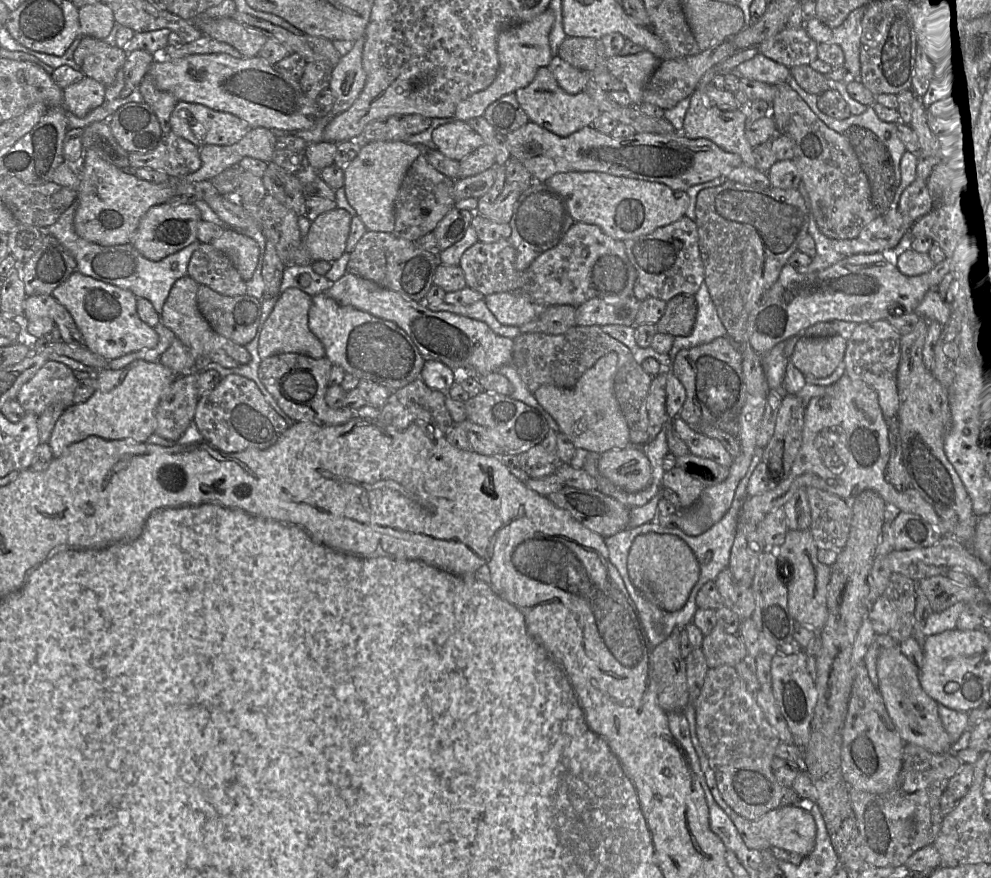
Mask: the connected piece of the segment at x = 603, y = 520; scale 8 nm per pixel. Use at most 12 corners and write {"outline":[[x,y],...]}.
{"outline":[[564,486],[547,498],[604,538],[631,508],[598,489]]}

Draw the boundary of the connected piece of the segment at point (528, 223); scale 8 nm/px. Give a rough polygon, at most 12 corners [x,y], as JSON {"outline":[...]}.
{"outline":[[533,181],[508,240],[516,269],[556,247],[574,223],[565,200]]}

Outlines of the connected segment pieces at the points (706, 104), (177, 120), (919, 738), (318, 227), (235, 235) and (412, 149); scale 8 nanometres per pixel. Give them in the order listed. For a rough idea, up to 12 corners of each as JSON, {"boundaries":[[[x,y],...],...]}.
{"boundaries":[[[716,68],[689,97],[681,133],[706,138],[754,167],[745,136],[746,109],[720,110],[703,92]],[[177,103],[170,128],[199,148],[233,145],[252,129],[231,113]],[[899,647],[883,648],[878,690],[905,743],[950,752],[937,702]],[[337,207],[311,221],[312,261],[347,252],[351,220]],[[225,228],[211,243],[231,259],[246,282],[261,256],[254,239]],[[372,141],[344,167],[347,201],[368,230],[394,232],[395,201],[420,154]]]}

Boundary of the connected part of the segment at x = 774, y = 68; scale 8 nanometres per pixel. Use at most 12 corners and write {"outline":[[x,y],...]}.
{"outline":[[760,53],[732,74],[771,85],[788,82],[788,67]]}

